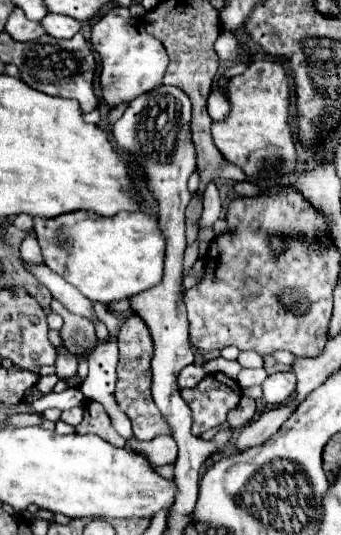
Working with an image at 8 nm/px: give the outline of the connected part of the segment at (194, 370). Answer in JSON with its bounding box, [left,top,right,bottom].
[177,364,207,388]

